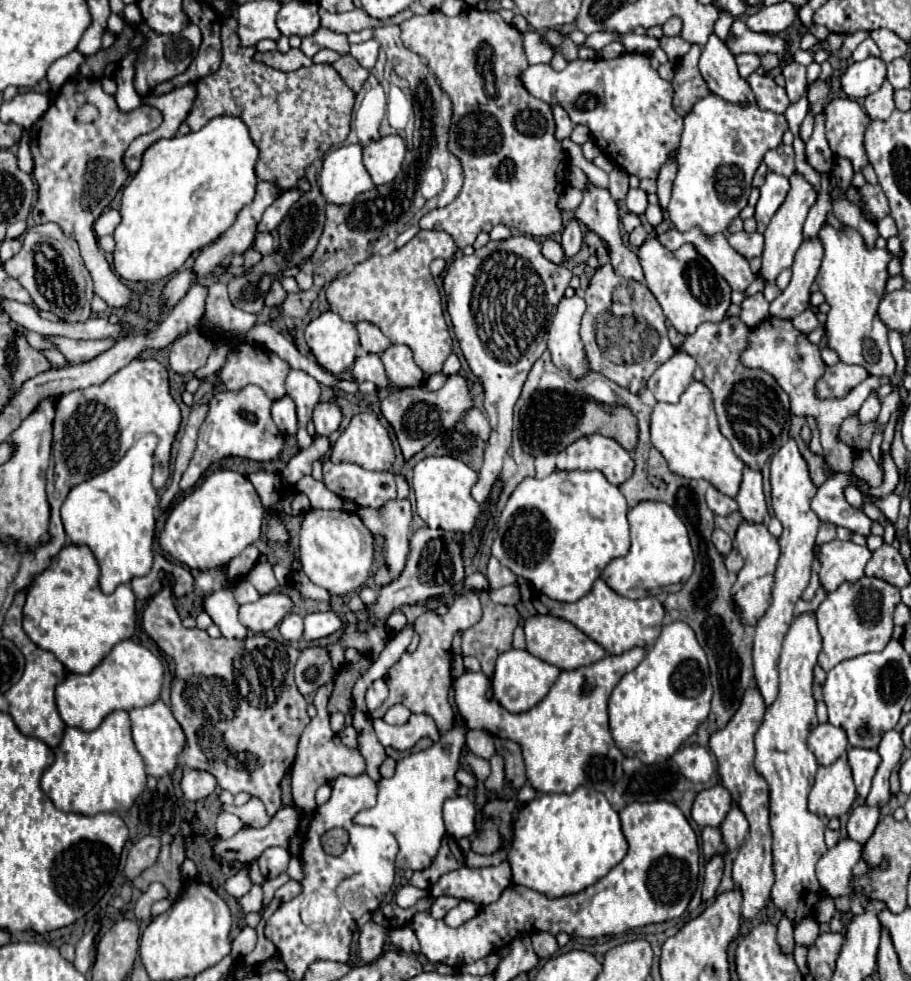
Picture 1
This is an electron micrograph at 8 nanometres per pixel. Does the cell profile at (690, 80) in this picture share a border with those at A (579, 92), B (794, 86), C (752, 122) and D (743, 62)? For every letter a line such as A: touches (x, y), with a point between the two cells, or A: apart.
A: touches (672, 101)
B: apart
C: touches (695, 101)
D: apart

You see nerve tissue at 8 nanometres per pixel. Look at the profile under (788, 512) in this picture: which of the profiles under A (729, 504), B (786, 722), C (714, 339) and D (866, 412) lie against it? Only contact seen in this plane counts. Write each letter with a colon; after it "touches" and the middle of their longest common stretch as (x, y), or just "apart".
A: apart
B: touches (778, 663)
C: touches (779, 449)
D: apart

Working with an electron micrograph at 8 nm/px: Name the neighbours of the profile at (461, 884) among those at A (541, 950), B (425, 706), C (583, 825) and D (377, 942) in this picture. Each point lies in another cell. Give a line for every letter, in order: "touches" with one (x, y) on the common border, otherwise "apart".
A: apart
B: apart
C: touches (510, 870)
D: apart

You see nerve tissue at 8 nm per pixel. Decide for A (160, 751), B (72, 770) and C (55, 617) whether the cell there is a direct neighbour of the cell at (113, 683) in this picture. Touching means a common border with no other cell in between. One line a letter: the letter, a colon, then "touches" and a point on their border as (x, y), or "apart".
A: touches (146, 705)
B: touches (100, 723)
C: touches (102, 659)

